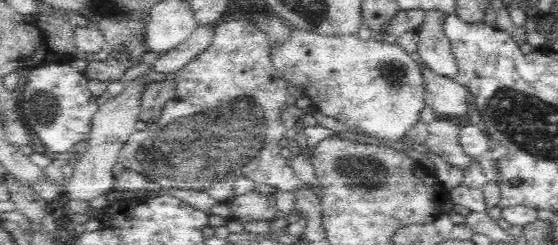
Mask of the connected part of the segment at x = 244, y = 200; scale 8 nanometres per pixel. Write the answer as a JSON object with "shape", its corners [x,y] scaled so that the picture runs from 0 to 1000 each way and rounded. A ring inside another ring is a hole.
{"shape":[[[452,771],[421,800],[412,837],[414,890],[430,894],[435,910],[453,898],[489,906],[498,865],[493,792],[457,788]]]}

